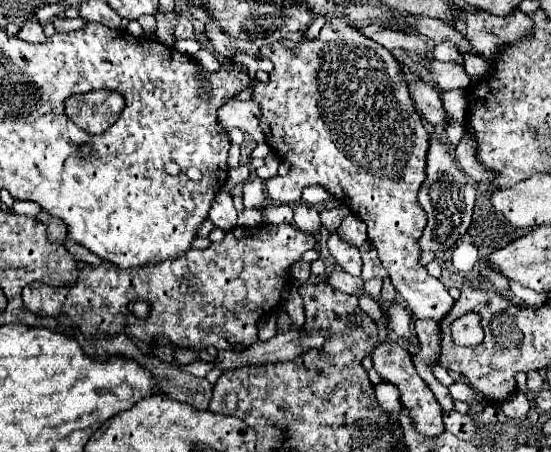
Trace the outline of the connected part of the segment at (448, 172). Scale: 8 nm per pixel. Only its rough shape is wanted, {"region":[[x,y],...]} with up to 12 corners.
{"region":[[435,136],[419,204],[423,250],[443,252],[471,224],[475,188]]}

